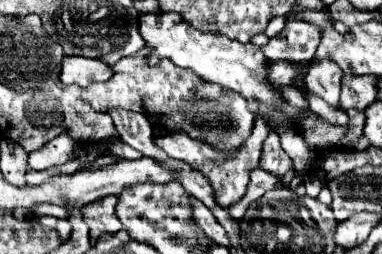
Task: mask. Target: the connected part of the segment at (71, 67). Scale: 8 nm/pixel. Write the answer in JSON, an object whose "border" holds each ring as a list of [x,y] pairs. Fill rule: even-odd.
{"border":[[[64,57],[60,79],[70,85],[76,83],[80,87],[88,87],[94,81],[108,81],[112,77],[112,67],[98,59],[88,57]]]}

